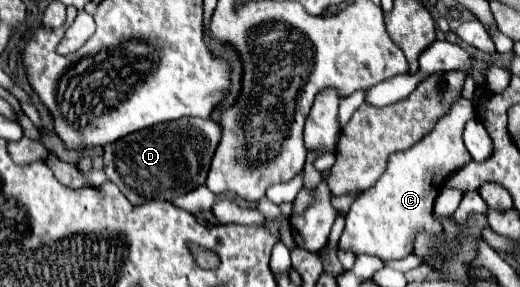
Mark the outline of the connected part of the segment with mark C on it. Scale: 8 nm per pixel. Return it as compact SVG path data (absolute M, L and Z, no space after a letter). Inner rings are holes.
M461 98L423 140L405 152L391 154L383 176L351 204L339 248L351 248L357 254L371 254L383 260L401 260L413 252L417 234L427 232L431 236L441 236L443 224L433 214L433 202L443 182L471 162L471 154L463 144L463 128L473 118L473 104Z

